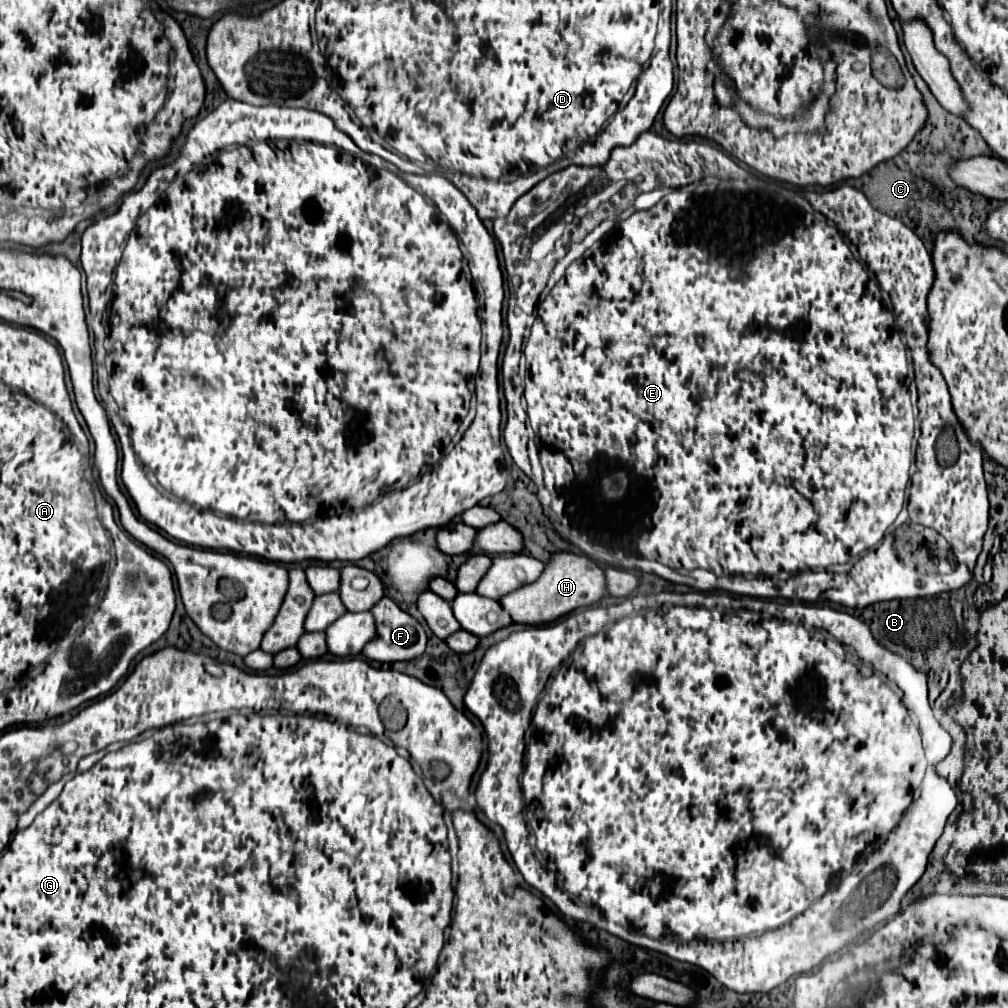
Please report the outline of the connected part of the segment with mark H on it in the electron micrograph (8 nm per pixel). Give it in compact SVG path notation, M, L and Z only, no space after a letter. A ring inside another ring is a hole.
M560 552L546 564L542 576L536 582L526 584L516 592L510 592L500 600L500 604L510 612L512 620L518 624L546 624L558 620L560 616L576 608L592 606L600 602L602 596L606 596L604 568L588 556Z

